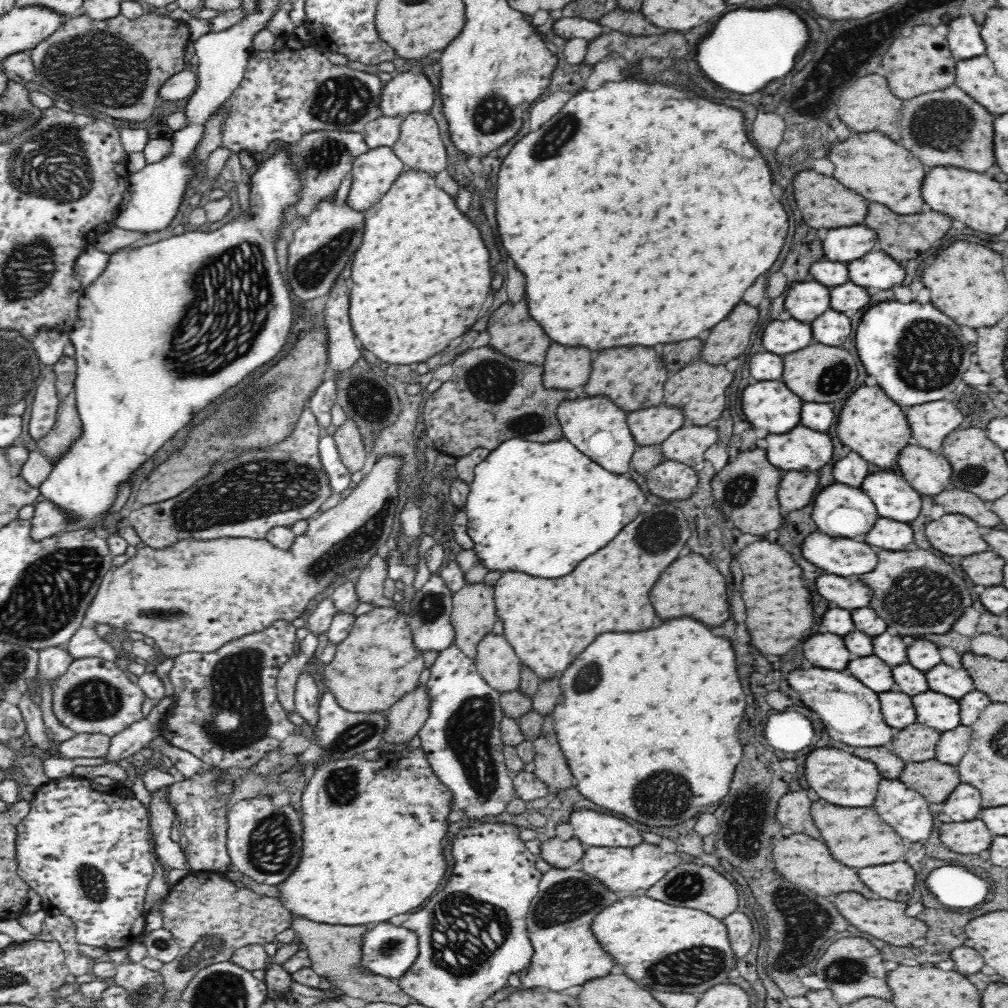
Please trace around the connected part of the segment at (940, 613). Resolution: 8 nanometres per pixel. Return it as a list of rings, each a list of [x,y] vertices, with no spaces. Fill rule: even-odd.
[[[884,550],[878,554],[878,566],[860,580],[874,590],[870,608],[900,634],[944,634],[960,618],[962,610],[972,604],[966,580],[940,556],[926,550]]]

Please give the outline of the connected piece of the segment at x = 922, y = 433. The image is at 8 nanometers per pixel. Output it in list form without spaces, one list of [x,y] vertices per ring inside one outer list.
[[[936,400],[908,408],[908,424],[919,446],[939,452],[944,438],[962,424],[960,410],[948,400]]]

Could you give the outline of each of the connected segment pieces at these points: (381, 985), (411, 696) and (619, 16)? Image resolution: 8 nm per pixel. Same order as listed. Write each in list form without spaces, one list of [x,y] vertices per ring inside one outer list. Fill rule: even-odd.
[[[294,918],[292,929],[297,933],[300,945],[308,951],[312,970],[322,978],[326,978],[342,994],[362,999],[367,1003],[384,1002],[400,1007],[406,1007],[415,1002],[412,997],[400,989],[395,979],[372,972],[361,963],[363,961],[362,944],[367,934],[365,926],[332,926],[318,924],[308,919]]]
[[[426,686],[416,688],[393,704],[386,712],[388,726],[384,728],[382,744],[405,744],[414,738],[428,718]]]
[[[616,8],[605,14],[598,22],[604,31],[626,33],[632,35],[633,38],[662,36],[662,30],[656,25],[648,23],[648,19],[644,19],[644,15],[640,11],[624,11]]]

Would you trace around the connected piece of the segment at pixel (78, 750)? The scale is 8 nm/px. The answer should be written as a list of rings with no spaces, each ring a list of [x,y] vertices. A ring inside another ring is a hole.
[[[76,733],[58,746],[64,758],[103,758],[108,752],[111,736],[100,733]]]

